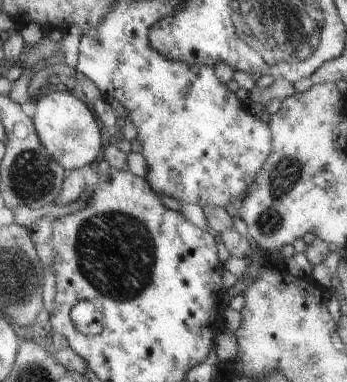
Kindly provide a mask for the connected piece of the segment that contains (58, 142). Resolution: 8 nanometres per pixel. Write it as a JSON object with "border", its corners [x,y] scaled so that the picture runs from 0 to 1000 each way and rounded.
{"border":[[[199,238],[147,241],[107,257],[104,293],[92,309],[107,351],[141,403],[193,450],[259,432],[291,398],[291,340],[274,301],[274,293],[262,293],[242,267]]]}

